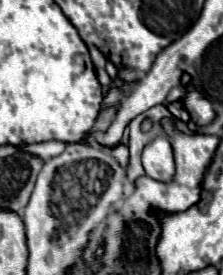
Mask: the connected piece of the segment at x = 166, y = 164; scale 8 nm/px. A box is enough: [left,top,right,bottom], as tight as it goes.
[142,136,174,182]

